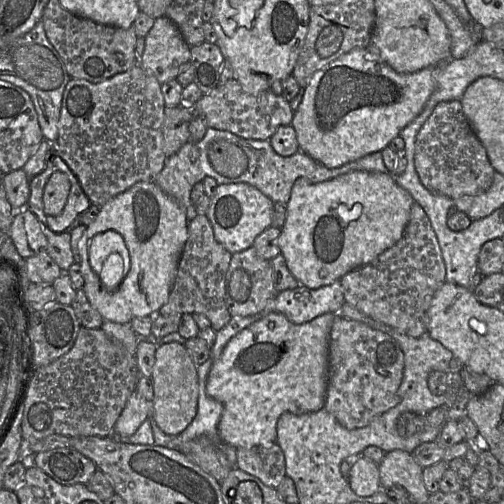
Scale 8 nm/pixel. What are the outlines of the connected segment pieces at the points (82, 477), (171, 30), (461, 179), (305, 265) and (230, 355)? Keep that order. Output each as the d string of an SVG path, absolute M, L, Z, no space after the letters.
M72 447L55 448L32 456L35 466L63 485L86 484L96 464Z
M166 16L155 19L145 36L139 65L161 83L177 79L181 67L190 61L190 46L177 26Z
M460 100L444 101L435 106L416 136L414 160L422 184L452 199L484 193L491 187L496 173L485 147L464 115Z
M352 171L319 183L300 177L294 182L286 204L285 223L278 239L280 253L300 285L317 289L332 284L351 270L370 263L400 240L414 202L390 172Z
M271 312L239 332L226 344L221 356L212 364L206 383L207 395L223 405L223 412L218 424L218 433L224 443L237 449L248 449L255 446L272 446L277 441L277 422L283 413L289 412L302 415L324 408L328 385L329 335L333 322L338 314L326 313L309 322L295 324L288 320L282 313Z

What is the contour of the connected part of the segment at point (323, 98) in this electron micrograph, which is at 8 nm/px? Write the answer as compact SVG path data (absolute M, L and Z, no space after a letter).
M368 48L354 49L341 56L323 69L316 71L311 77L308 85L304 88L303 98L297 110L294 112L291 122L291 126L293 126L296 132L300 151L306 153L317 163L327 168L338 168L373 152L381 152L384 148L390 145L390 142L395 137L400 136L400 132L404 127L421 113L430 95L435 89L438 69L439 67L428 67L413 73L398 73L390 65L382 61L376 52L373 52Z

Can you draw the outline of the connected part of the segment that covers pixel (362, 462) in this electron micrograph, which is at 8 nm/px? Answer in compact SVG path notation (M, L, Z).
M360 456L350 470L348 482L356 495L373 496L381 489L379 464Z

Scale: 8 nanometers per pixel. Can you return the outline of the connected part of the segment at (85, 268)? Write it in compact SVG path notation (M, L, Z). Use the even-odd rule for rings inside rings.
M137 182L126 191L113 197L100 207L95 221L87 226L78 245L81 256L81 274L84 279L84 292L90 304L99 312L106 321L114 323L130 323L133 318L150 316L167 302L173 287L178 264L188 238L188 224L182 207L176 200L168 196L156 182ZM107 230L114 230L122 235L130 256L130 268L120 285L114 291L104 288L98 275L92 270L89 263L89 242L91 239Z

